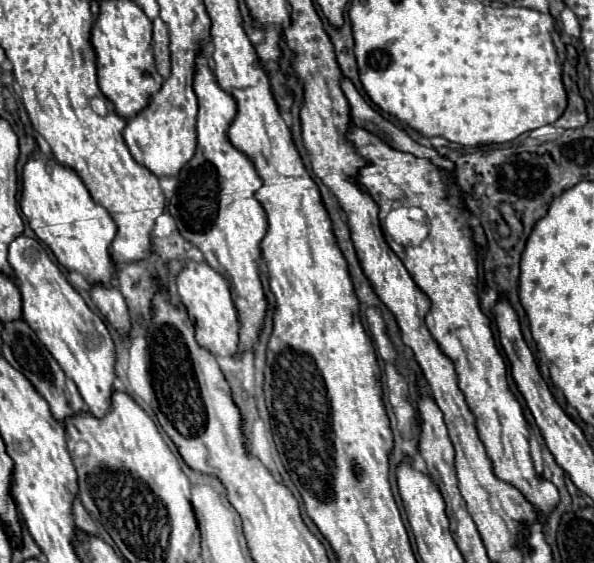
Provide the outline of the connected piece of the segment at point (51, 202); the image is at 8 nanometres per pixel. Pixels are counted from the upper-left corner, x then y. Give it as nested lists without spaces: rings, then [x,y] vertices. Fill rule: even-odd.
[[[41,150],[31,152],[27,164],[23,166],[21,210],[37,238],[51,248],[61,266],[83,274],[89,284],[103,282],[109,286],[115,270],[109,246],[115,238],[117,226],[109,212],[93,202],[89,190],[73,168],[47,158]]]

